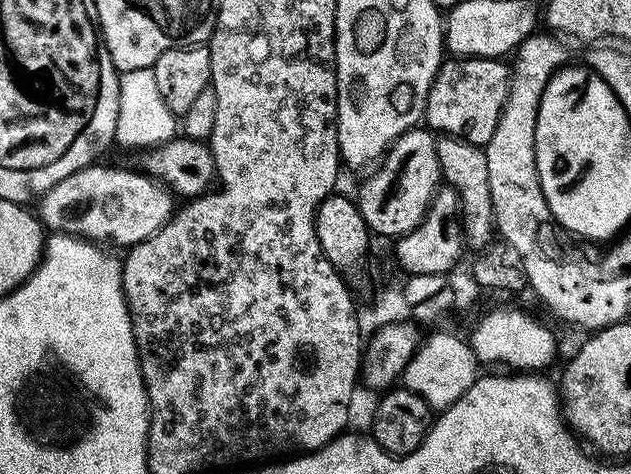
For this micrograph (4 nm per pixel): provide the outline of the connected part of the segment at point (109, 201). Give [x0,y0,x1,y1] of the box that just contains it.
[36,165,175,248]

